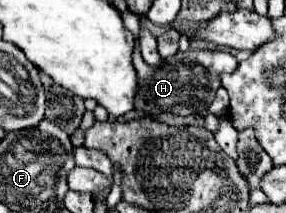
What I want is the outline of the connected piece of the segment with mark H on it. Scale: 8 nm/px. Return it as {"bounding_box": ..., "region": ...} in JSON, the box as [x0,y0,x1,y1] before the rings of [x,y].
{"bounding_box":[132,49,238,117],"region":[[[136,49],[132,55],[134,69],[138,73],[138,89],[136,89],[136,101],[134,109],[140,109],[148,115],[160,115],[160,113],[174,113],[174,115],[192,115],[198,113],[202,117],[208,115],[208,107],[216,97],[216,91],[220,87],[220,73],[232,73],[238,67],[238,61],[234,55],[226,51],[186,51],[176,53],[168,59],[164,59],[158,67],[150,67],[140,57],[140,51]]]}

